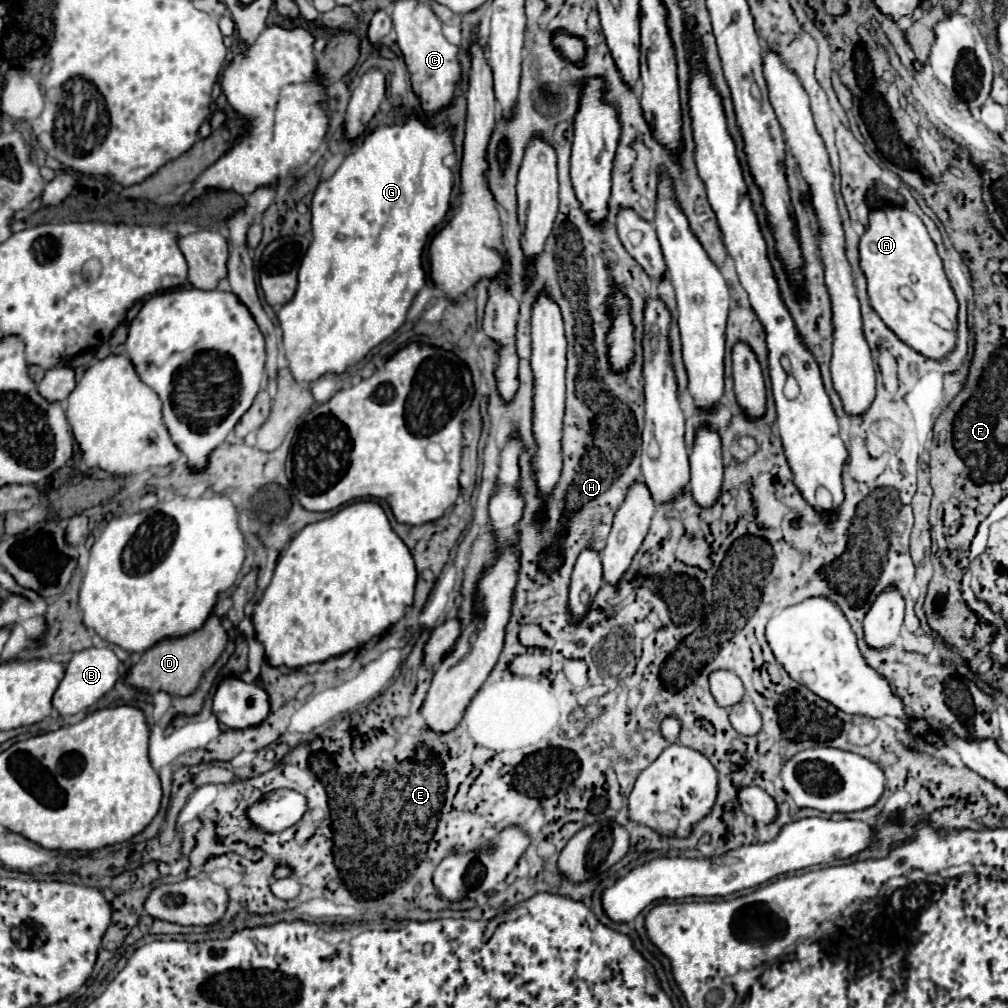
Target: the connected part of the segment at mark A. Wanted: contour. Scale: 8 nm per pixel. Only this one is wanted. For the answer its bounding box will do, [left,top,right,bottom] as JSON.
[860,204,958,360]

